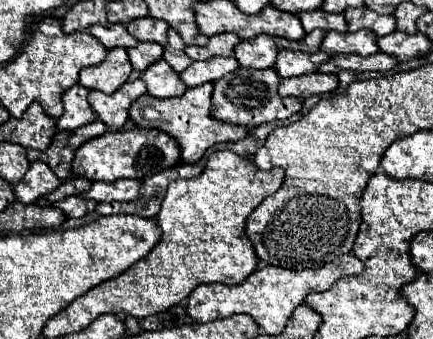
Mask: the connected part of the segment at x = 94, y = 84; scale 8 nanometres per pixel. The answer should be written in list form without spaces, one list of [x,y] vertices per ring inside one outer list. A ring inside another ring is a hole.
[[[112,48],[108,50],[108,56],[104,62],[82,68],[80,84],[88,90],[100,90],[104,94],[112,94],[128,80],[130,72],[132,72],[132,66],[126,50]]]

